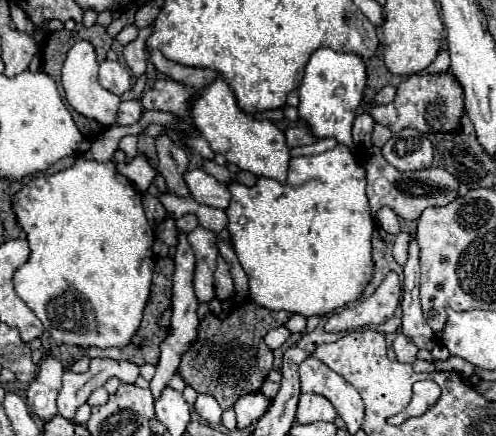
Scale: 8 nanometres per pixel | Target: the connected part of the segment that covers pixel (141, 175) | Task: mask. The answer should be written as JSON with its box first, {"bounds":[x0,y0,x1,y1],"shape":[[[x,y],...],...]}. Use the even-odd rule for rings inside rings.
{"bounds":[113,150,155,192],"shape":[[[117,150],[113,160],[117,162],[119,172],[121,172],[123,176],[127,176],[127,178],[133,182],[133,186],[135,186],[137,190],[141,190],[141,192],[145,192],[145,190],[149,188],[149,184],[153,182],[153,178],[155,178],[155,168],[147,162],[145,156],[137,156],[133,162],[125,162],[123,152]]]}

